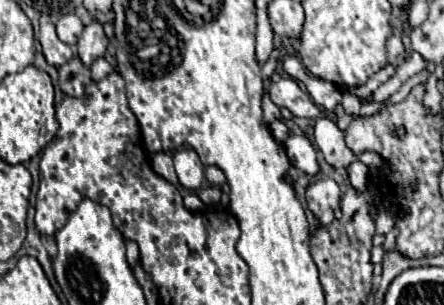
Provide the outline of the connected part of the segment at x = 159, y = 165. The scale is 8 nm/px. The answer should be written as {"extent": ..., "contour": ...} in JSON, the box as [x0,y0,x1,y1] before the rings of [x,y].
{"extent":[152,152,178,186],"contour":[[[156,152],[152,156],[152,168],[154,172],[158,172],[162,178],[166,178],[168,182],[172,182],[174,186],[178,186],[178,176],[172,166],[172,156],[168,152]]]}

